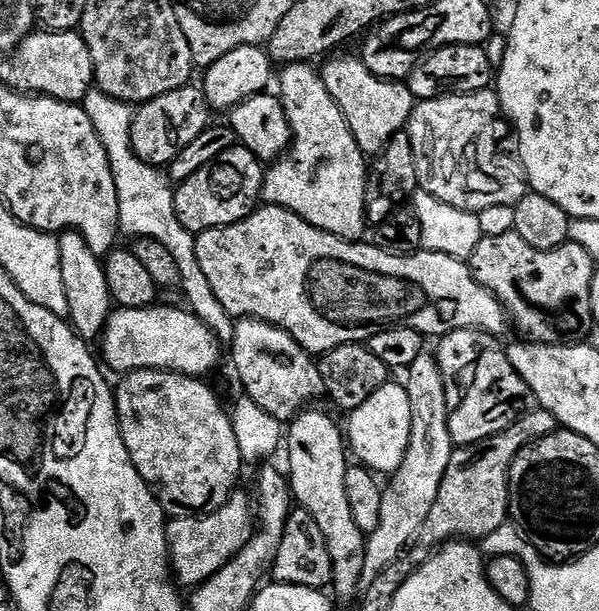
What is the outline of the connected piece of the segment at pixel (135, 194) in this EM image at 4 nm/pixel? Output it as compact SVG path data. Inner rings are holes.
M91 91L84 102L84 108L88 119L98 132L98 138L102 140L104 151L110 160L112 175L116 179L116 191L120 203L120 225L123 230L131 233L131 238L150 237L153 241L164 243L168 251L172 251L172 259L180 267L181 292L186 297L185 304L189 310L196 314L204 324L209 327L224 345L230 345L235 337L235 320L230 313L224 311L220 301L209 286L204 271L200 271L200 259L196 259L196 247L194 246L195 234L189 233L180 223L174 206L174 189L171 182L165 176L162 177L157 168L145 165L132 151L130 142L130 128L134 118L134 109L125 101L117 101L108 95L97 91Z

